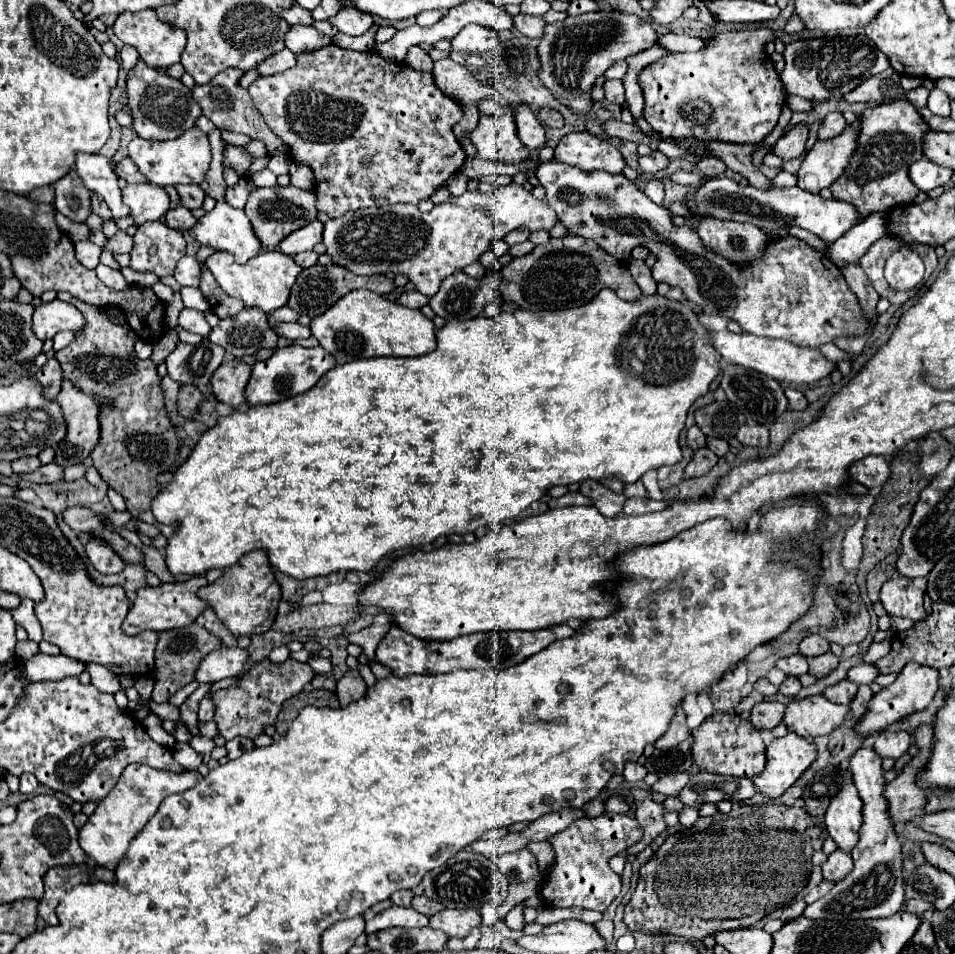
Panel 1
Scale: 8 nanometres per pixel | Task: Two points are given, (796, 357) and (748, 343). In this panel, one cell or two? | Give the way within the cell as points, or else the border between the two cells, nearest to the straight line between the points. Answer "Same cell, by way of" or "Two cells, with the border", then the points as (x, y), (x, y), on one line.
Same cell, by way of (772, 357)

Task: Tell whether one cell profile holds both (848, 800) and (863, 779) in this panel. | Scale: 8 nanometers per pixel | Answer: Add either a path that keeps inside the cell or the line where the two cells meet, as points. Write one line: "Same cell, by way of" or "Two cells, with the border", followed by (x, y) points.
Two cells, with the border (850, 853), (852, 848), (858, 843), (859, 831), (863, 822), (862, 800), (860, 800), (858, 789), (853, 783)

